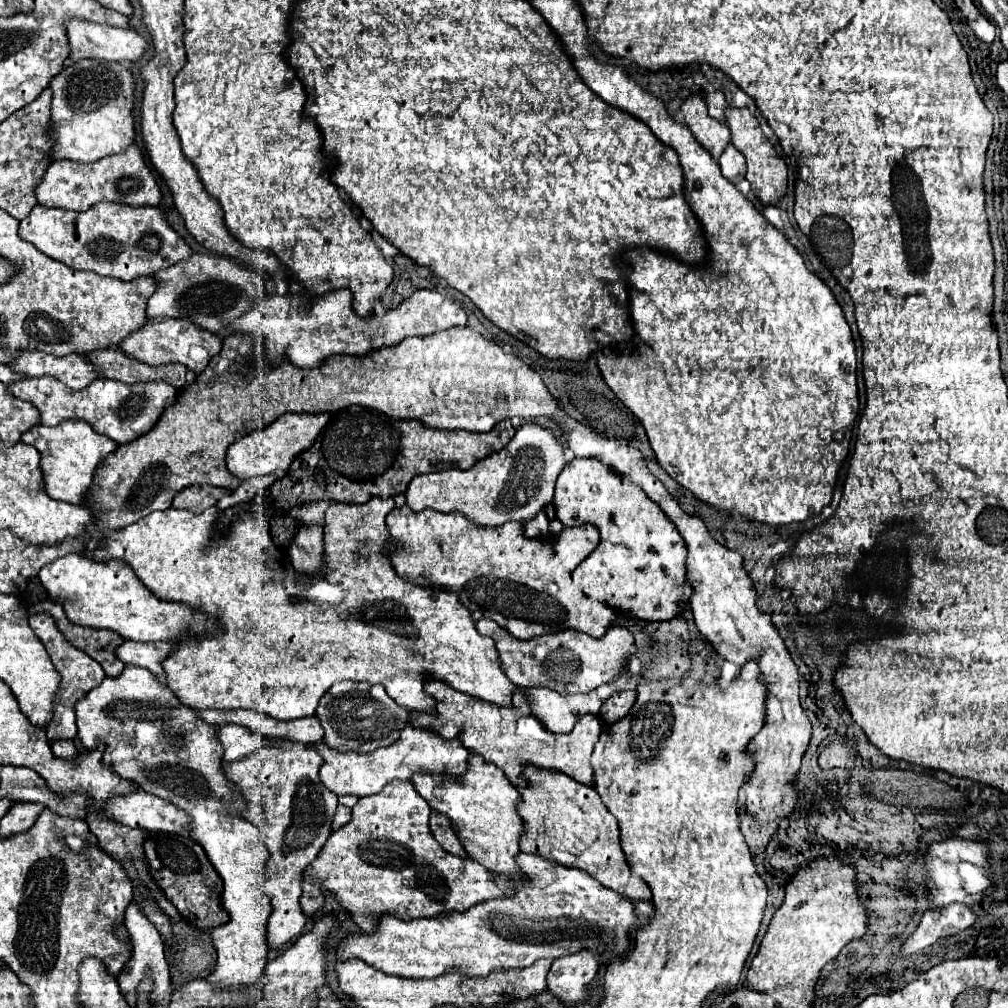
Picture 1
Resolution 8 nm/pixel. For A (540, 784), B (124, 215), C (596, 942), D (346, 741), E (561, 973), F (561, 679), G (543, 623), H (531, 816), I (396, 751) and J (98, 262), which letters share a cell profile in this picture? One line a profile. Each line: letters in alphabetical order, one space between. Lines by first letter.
A H
B J
C
D
E
F
G
I

